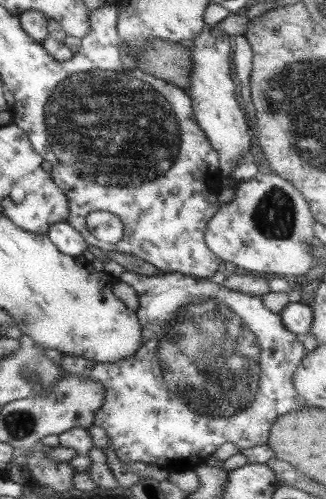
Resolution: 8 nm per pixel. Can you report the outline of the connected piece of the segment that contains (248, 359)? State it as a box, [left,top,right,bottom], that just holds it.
[55,271,305,474]

